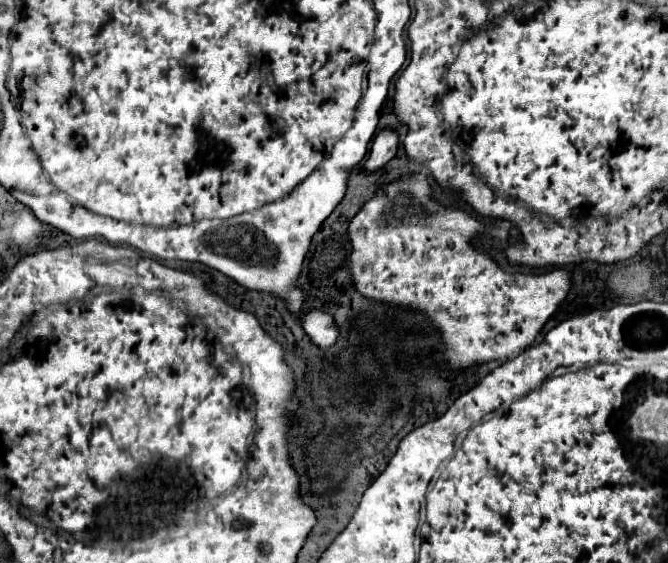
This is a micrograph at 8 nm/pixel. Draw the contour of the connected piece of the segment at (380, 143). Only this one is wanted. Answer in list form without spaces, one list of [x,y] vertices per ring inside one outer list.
[[[384,128],[376,134],[374,142],[372,142],[372,152],[370,158],[364,162],[364,168],[368,172],[378,170],[380,166],[384,166],[390,158],[396,156],[398,150],[398,134],[394,128]]]

